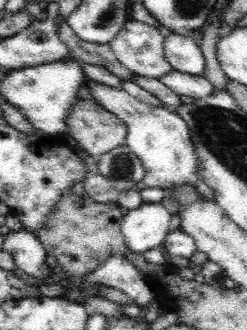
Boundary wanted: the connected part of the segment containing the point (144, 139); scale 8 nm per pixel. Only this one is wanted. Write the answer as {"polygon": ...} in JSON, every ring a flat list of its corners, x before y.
{"polygon":[[86,77,83,85,91,93,91,98,99,107,115,115,127,125,124,144,138,156,144,168,144,177,133,186,134,190,161,188,171,190,173,184,187,183,191,174,197,173,197,151,193,149,187,123,176,112,167,111,162,106,153,106,133,98,125,89,111,87]]}

